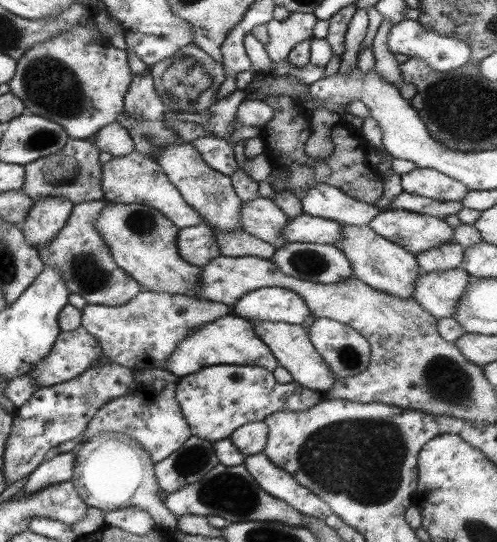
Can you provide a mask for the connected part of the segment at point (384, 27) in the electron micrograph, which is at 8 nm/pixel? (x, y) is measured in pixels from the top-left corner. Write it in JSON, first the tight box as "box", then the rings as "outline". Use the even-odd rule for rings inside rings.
{"box":[370,18,402,86],"outline":[[[382,18],[370,47],[372,48],[375,64],[373,70],[377,73],[377,76],[390,84],[399,86],[402,83],[402,78],[398,62],[387,47],[387,36],[392,25],[394,25],[394,22],[388,22],[386,18]]]}

